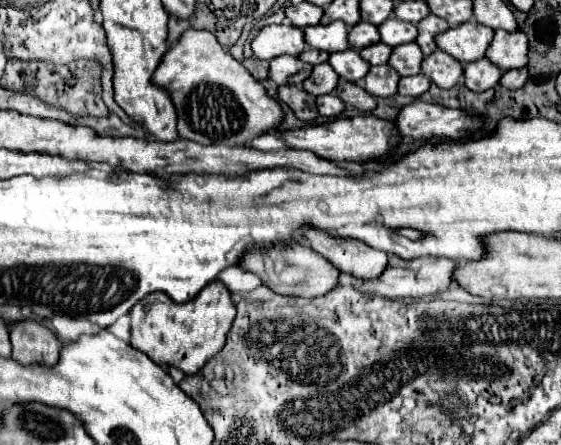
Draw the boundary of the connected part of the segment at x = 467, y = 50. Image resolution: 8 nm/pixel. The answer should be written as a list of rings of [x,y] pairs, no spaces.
[[[469,20],[437,34],[435,44],[439,50],[447,52],[461,64],[467,64],[485,56],[485,48],[489,48],[491,38],[493,38],[491,28],[485,28],[475,20]]]

